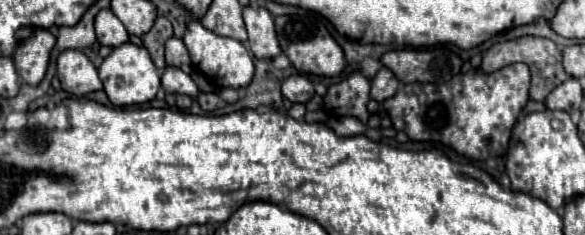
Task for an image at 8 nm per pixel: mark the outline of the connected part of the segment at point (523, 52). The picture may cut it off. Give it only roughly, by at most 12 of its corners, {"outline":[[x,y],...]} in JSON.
{"outline":[[523,36],[493,44],[481,70],[523,62],[531,70],[531,100],[569,78],[551,40]]}

